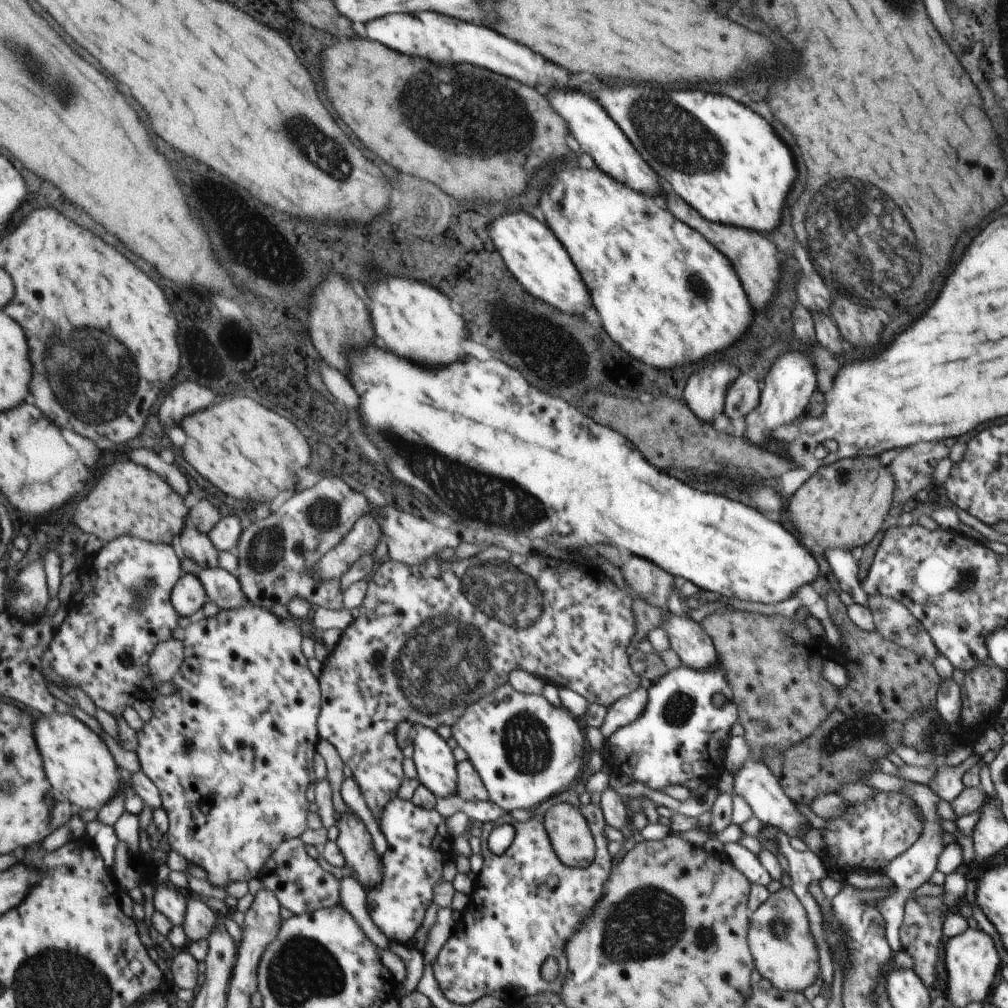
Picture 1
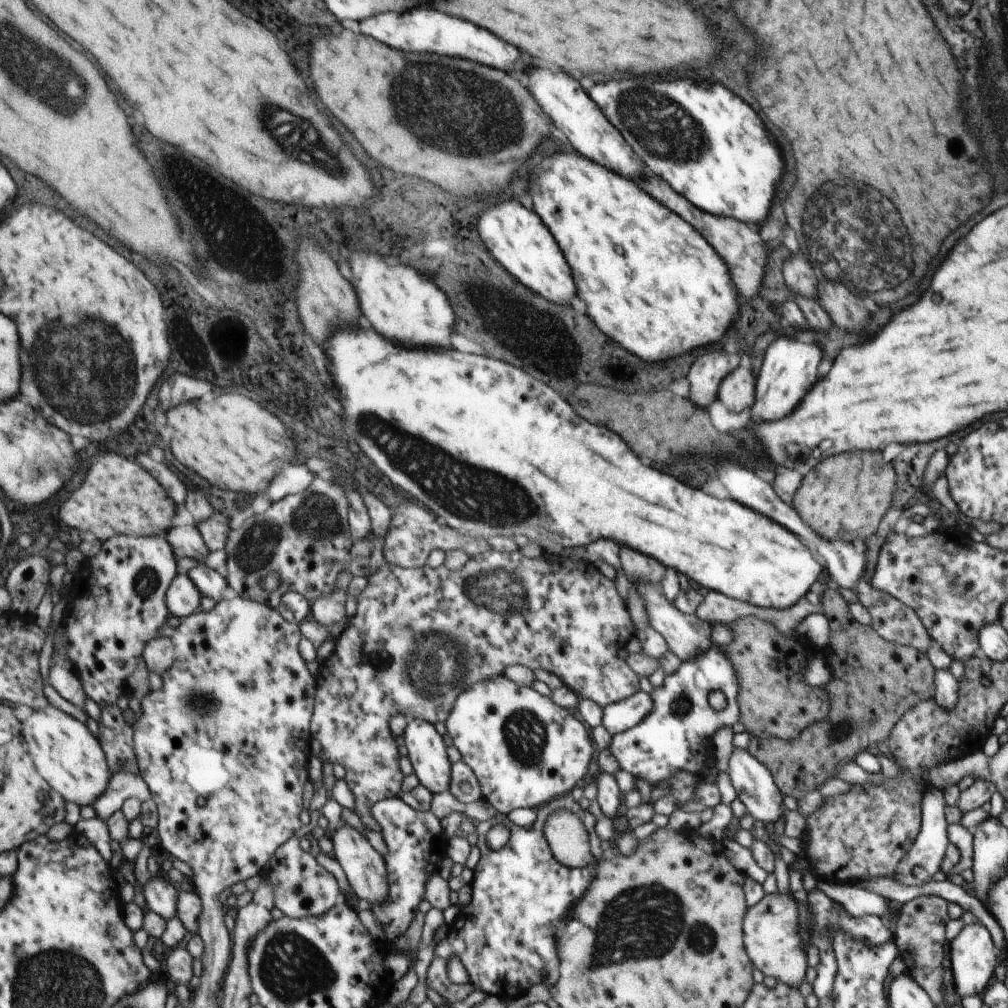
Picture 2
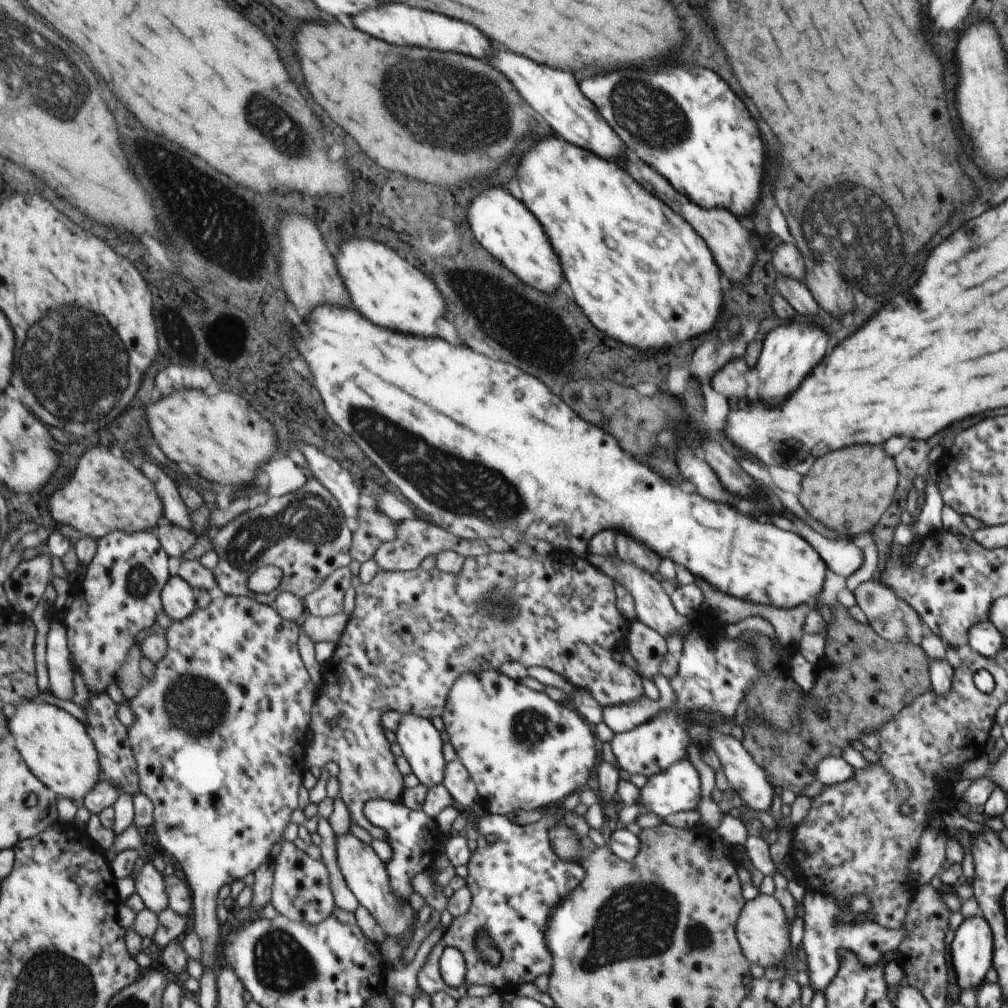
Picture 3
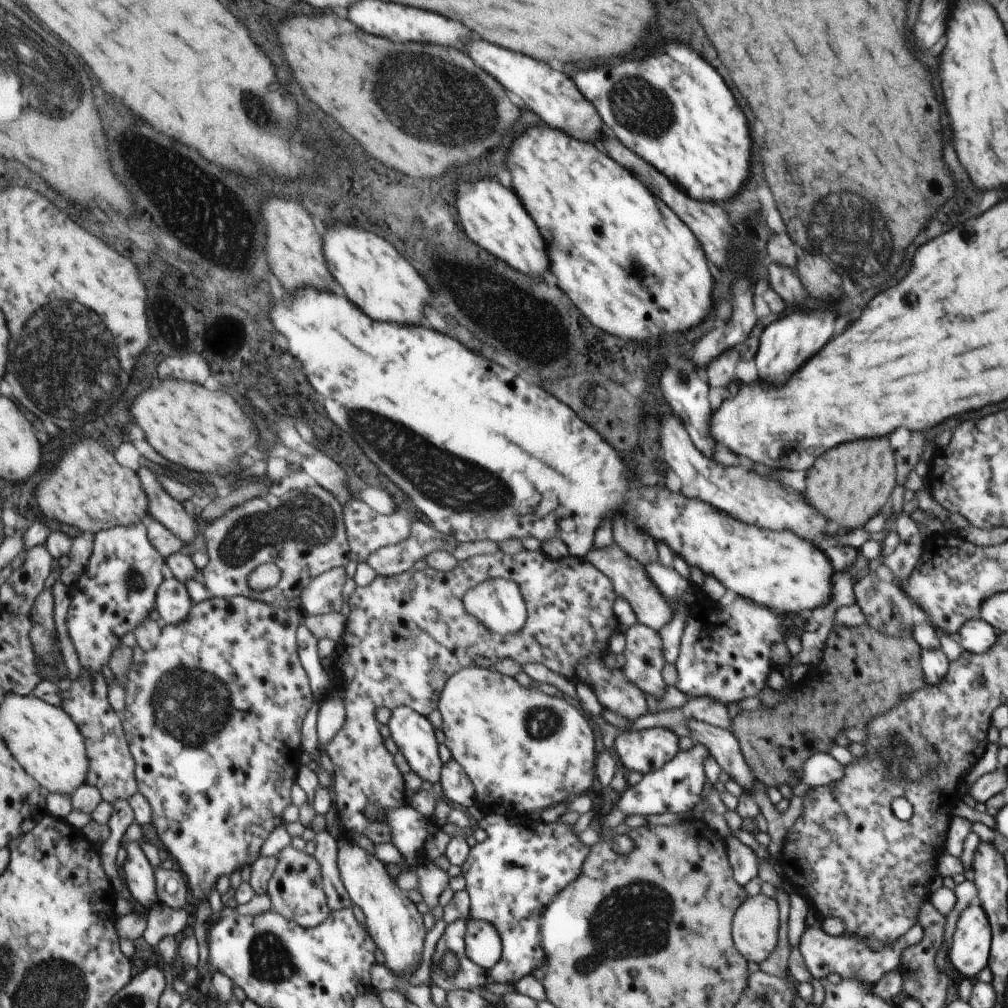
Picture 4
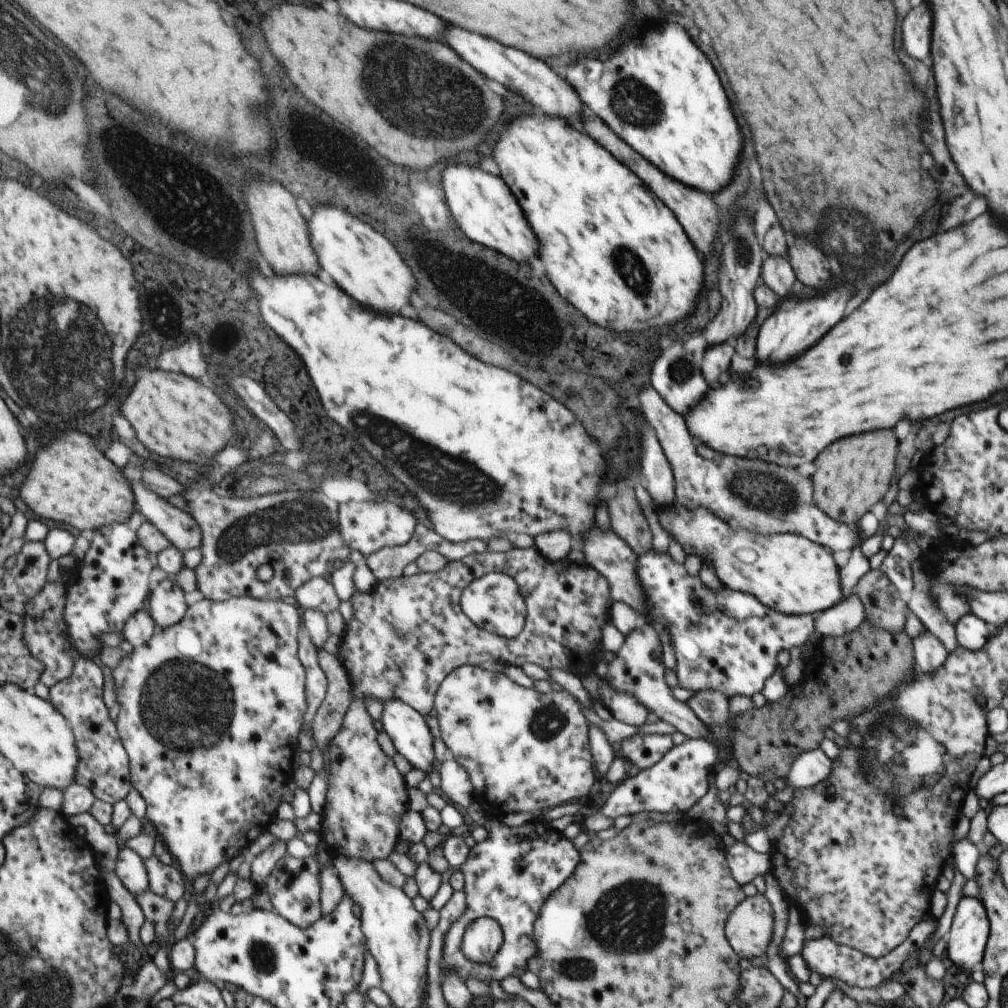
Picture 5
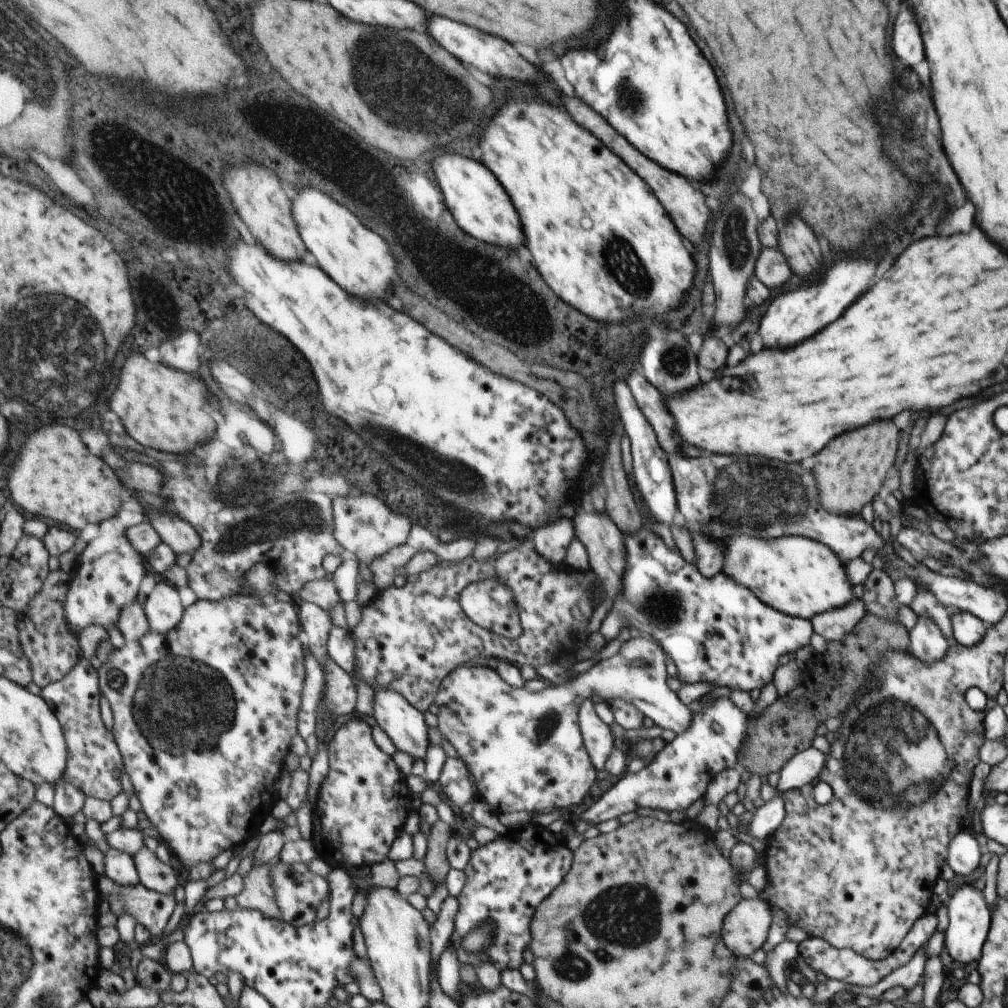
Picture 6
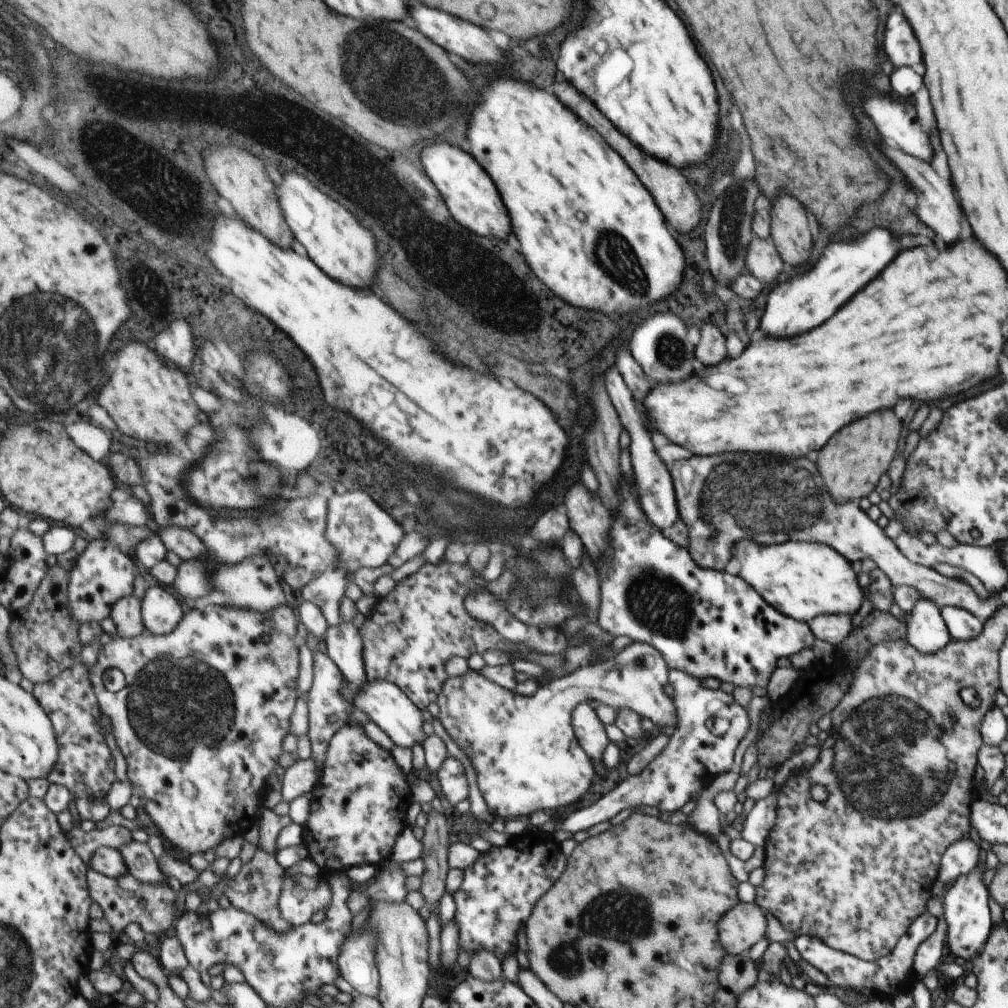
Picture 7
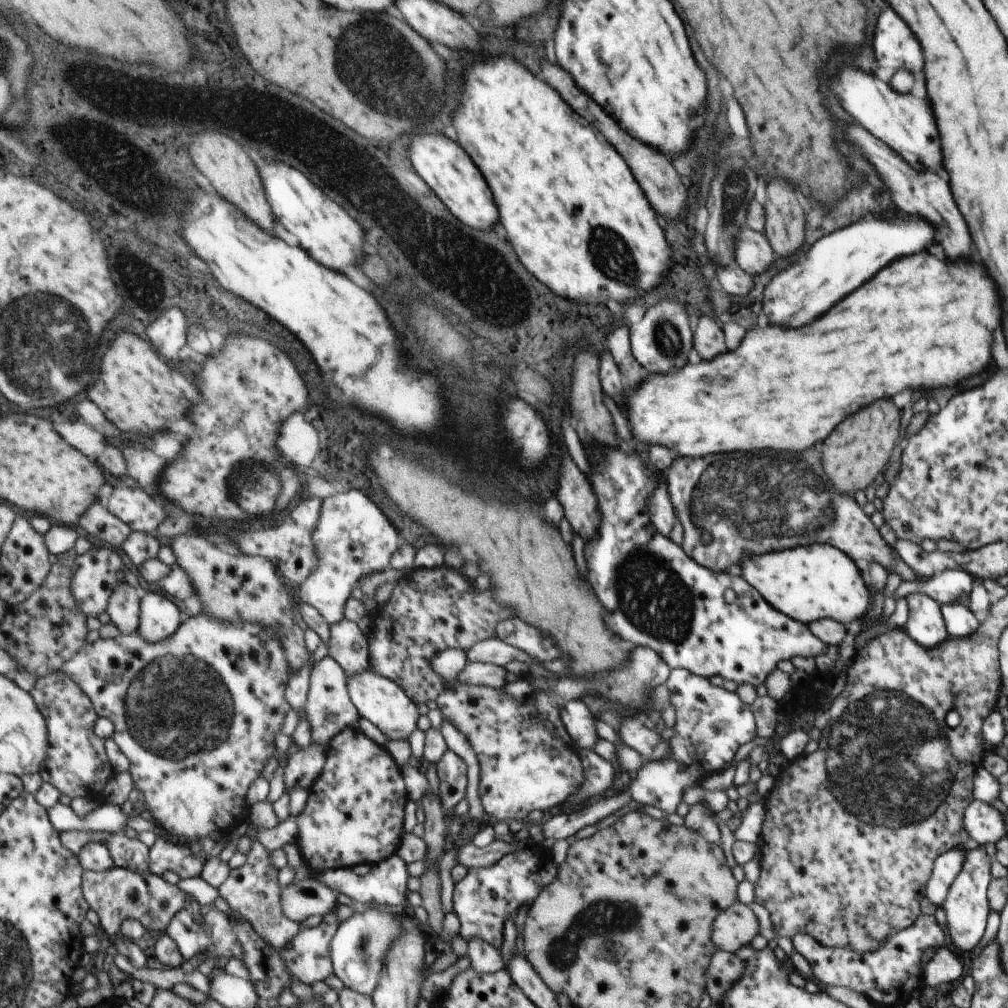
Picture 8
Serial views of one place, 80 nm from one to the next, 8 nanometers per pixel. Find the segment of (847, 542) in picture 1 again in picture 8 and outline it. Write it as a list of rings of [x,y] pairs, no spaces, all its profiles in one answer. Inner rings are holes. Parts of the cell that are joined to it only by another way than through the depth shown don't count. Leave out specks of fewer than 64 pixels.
[[[877,400],[877,404],[869,404],[869,408],[865,408],[863,412],[867,412],[867,422],[865,424],[861,422],[861,426],[867,426],[869,430],[859,430],[859,412],[857,412],[857,416],[845,418],[845,424],[841,424],[841,428],[837,428],[837,432],[833,432],[829,440],[825,440],[821,450],[821,466],[825,468],[825,476],[829,478],[837,494],[852,497],[855,492],[865,492],[865,488],[875,488],[874,484],[877,484],[877,480],[881,480],[882,473],[889,468],[889,460],[893,460],[893,452],[897,452],[897,444],[903,444],[902,438],[899,438],[901,408],[897,408],[897,400]]]

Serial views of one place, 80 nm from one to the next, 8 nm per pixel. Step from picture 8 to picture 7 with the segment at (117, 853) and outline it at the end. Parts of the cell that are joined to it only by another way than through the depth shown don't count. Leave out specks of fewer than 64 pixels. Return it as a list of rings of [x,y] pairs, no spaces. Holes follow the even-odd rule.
[[[131,840],[120,851],[131,874],[140,881],[153,886],[165,884],[168,876],[162,871],[160,860],[153,854],[149,844]]]

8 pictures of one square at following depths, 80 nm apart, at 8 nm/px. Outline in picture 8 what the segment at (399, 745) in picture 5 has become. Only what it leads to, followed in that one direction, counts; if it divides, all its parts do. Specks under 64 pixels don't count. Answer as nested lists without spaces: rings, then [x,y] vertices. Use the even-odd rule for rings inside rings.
[[[371,670],[354,674],[348,680],[349,692],[357,717],[365,718],[376,726],[389,741],[405,741],[418,721],[418,708],[415,702],[397,683],[382,677]]]

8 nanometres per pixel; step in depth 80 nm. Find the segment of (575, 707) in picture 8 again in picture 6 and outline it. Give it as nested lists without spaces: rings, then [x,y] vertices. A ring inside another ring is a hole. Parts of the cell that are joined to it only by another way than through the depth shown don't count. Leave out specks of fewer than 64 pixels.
[[[583,698],[580,710],[581,736],[584,747],[598,771],[603,772],[603,764],[614,748],[614,738],[606,724],[603,724],[594,711],[590,698]]]

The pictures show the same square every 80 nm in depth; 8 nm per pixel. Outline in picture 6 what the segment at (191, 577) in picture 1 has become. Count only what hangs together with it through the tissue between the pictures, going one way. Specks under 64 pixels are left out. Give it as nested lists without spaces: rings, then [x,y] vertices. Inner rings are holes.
[[[161,581],[156,583],[152,592],[147,596],[144,609],[151,631],[158,633],[172,631],[184,618],[186,611],[177,587]]]

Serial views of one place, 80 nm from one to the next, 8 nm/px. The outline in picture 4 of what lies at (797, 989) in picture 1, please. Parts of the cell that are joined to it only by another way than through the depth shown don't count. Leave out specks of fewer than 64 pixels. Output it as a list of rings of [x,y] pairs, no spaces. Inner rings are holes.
[[[759,892],[746,898],[732,916],[732,941],[745,960],[762,963],[776,947],[776,900]]]

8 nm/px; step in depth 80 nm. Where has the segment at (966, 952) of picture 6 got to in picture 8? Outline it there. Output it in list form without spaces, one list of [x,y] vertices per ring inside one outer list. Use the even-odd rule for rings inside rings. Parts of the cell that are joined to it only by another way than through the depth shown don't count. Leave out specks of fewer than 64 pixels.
[[[978,846],[974,850],[965,850],[965,852],[966,857],[963,866],[949,885],[941,908],[945,913],[945,928],[946,934],[950,938],[950,947],[961,951],[973,951],[983,936],[985,918],[989,912],[985,888],[988,888],[987,884],[991,880],[989,868],[993,859],[985,853],[983,846]]]

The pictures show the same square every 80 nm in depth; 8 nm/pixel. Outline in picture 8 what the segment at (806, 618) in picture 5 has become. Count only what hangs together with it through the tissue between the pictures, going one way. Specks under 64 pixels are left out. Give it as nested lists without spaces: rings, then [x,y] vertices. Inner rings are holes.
[[[618,448],[613,450],[604,451],[601,456],[601,462],[593,468],[589,464],[592,472],[589,484],[593,484],[593,492],[597,496],[598,508],[600,510],[600,524],[596,536],[587,541],[585,544],[585,560],[587,560],[587,580],[589,584],[593,584],[593,588],[597,588],[597,600],[601,600],[601,604],[605,604],[605,620],[609,620],[609,628],[613,628],[613,632],[617,632],[617,636],[621,636],[623,640],[629,640],[635,646],[649,646],[665,661],[665,664],[670,669],[685,669],[692,672],[694,675],[700,677],[721,676],[725,680],[732,680],[741,684],[745,682],[751,686],[759,686],[765,684],[767,676],[775,670],[775,664],[779,660],[790,660],[791,657],[815,657],[823,653],[825,645],[824,642],[818,638],[809,628],[808,625],[800,621],[793,620],[783,613],[774,609],[757,592],[756,588],[748,583],[741,575],[734,576],[726,572],[715,572],[704,566],[697,565],[683,550],[680,545],[676,545],[673,541],[664,537],[660,532],[653,528],[651,520],[647,513],[646,498],[652,492],[655,486],[655,478],[650,470],[643,464],[639,456],[635,454],[621,454]],[[731,590],[735,593],[735,599],[731,600],[729,604],[723,598],[723,592]]]

